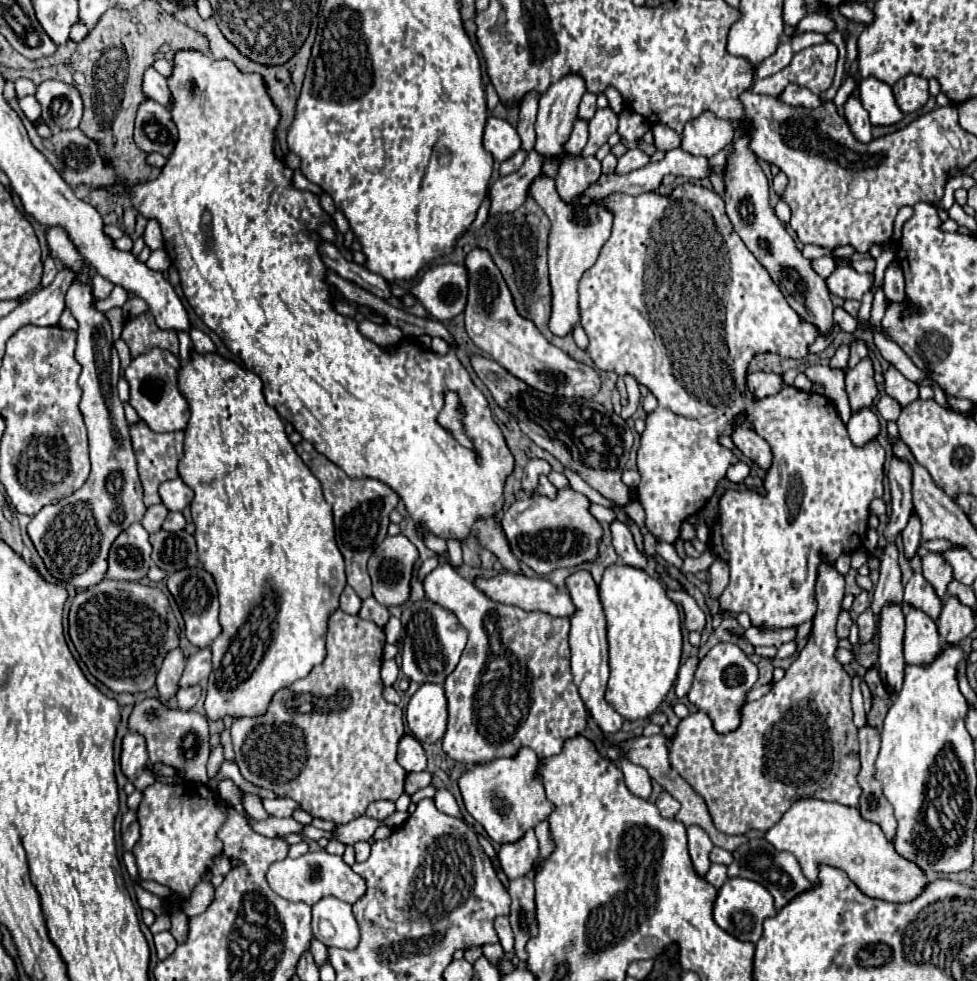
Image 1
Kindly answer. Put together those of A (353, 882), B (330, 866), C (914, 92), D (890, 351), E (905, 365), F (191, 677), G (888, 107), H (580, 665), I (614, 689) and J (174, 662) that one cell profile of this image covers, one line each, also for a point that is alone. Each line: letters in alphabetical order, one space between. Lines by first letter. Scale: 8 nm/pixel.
A B
C
D E
F
G
H
I
J

